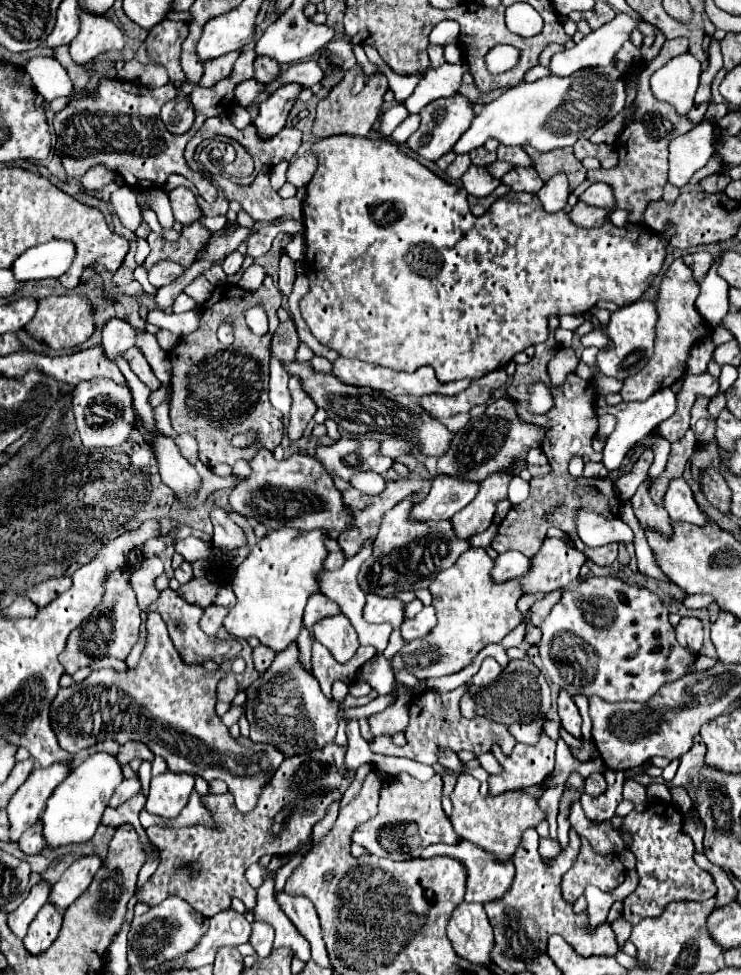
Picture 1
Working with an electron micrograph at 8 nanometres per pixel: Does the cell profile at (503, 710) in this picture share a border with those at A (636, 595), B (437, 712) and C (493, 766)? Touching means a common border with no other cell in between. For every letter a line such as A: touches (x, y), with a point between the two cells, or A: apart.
A: touches (545, 675)
B: touches (460, 707)
C: apart

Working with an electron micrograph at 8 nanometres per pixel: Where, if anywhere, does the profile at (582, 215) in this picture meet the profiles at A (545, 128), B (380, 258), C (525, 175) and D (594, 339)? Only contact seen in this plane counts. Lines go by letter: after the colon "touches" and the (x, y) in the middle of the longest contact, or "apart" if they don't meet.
A: apart
B: touches (583, 226)
C: apart
D: apart

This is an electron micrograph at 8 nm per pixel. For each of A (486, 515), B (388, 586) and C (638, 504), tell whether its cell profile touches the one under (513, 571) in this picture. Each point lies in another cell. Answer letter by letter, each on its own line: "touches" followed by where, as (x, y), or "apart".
A: apart
B: apart
C: apart

